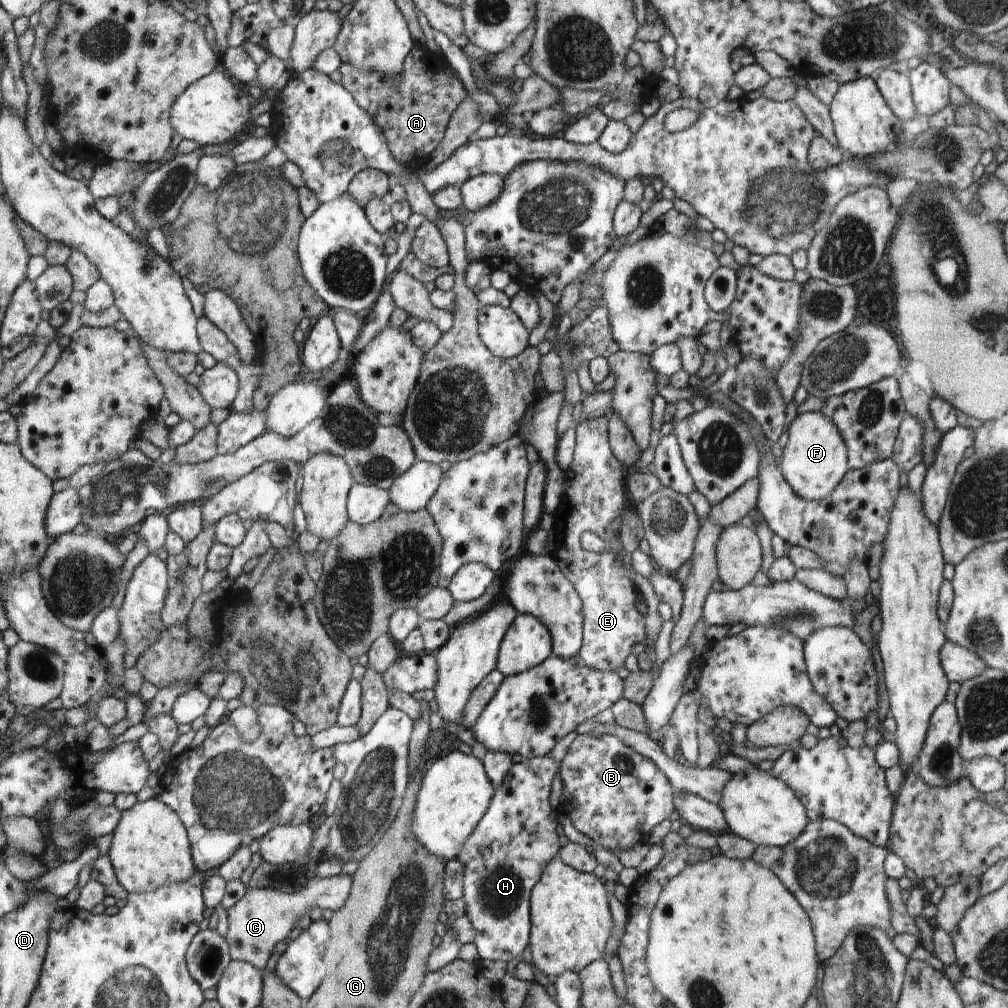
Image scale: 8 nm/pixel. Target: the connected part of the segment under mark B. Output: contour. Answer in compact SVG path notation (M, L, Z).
M577 735L559 768L574 828L614 853L631 848L642 838L640 826L644 822L656 826L675 812L673 790L657 763L626 746L617 736Z

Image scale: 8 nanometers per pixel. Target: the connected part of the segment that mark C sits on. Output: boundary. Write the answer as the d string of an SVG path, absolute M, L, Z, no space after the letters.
M339 874L325 879L314 875L304 889L290 896L284 892L276 892L276 889L273 888L248 889L244 896L227 910L229 927L225 939L231 960L249 962L252 966L258 967L258 970L263 970L276 942L286 940L286 936L290 934L290 930L294 928L296 920L302 914L306 914L314 906L318 906L321 910L342 909L349 898L352 886L351 876Z

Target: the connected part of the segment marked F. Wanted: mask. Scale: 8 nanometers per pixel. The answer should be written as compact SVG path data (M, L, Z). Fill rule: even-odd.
M820 411L798 413L788 426L788 442L779 466L786 482L807 501L826 498L849 469L848 446L837 425Z

